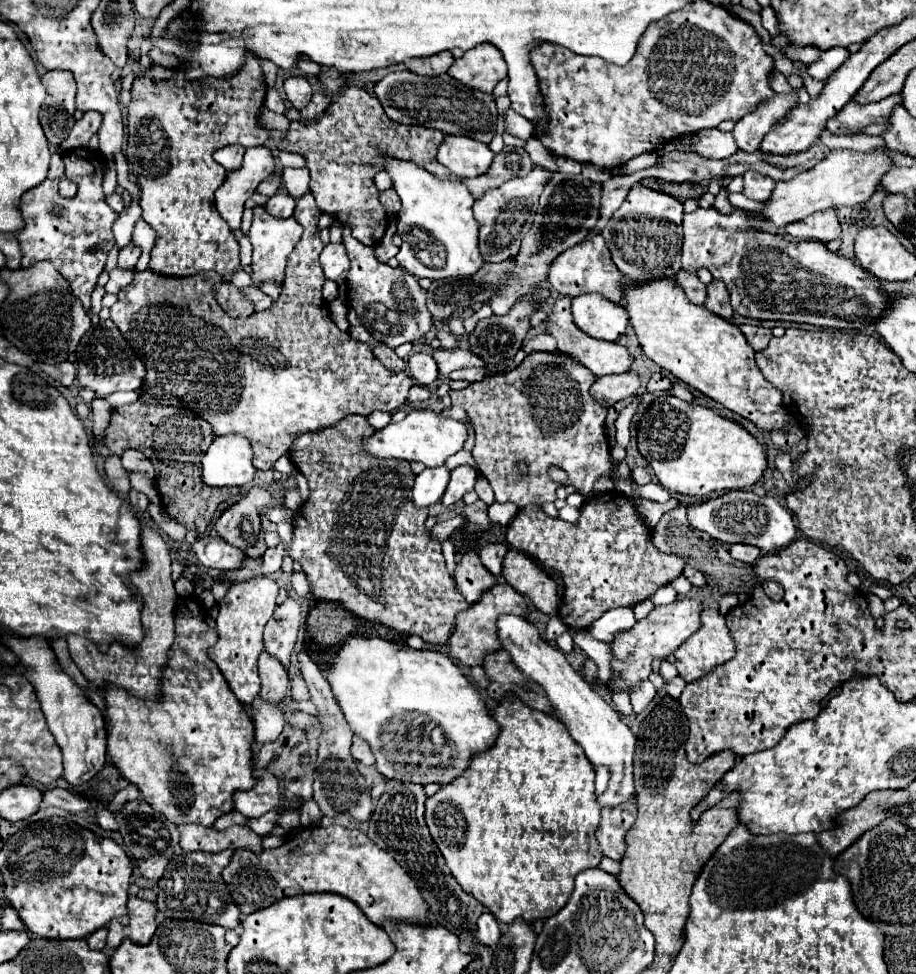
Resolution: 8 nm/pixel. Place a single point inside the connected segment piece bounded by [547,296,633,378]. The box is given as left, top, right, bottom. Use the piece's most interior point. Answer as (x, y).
(602, 358)

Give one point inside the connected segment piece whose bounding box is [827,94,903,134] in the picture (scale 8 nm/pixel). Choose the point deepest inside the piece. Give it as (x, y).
(851, 118)

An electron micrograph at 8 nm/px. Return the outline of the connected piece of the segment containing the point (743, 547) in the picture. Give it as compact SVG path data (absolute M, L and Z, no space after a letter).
M733 544L733 546L729 548L729 552L731 552L731 556L733 556L735 560L747 562L747 564L755 564L757 558L759 558L759 554L761 554L759 548L747 546L747 544Z

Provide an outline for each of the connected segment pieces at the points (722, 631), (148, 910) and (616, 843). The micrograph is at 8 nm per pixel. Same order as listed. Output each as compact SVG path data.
M705 608L703 614L701 614L701 622L703 622L701 630L697 634L689 636L679 646L679 650L673 654L675 656L677 672L679 672L679 676L685 682L697 682L697 680L701 680L715 666L725 664L725 662L729 662L735 656L735 642L731 638L731 632L729 632L727 624L725 624L725 616L719 610L715 610L715 608Z
M131 896L127 902L129 908L129 924L121 926L117 920L109 922L107 926L107 946L105 952L113 954L113 950L119 946L121 940L129 938L137 944L145 944L153 938L155 930L157 930L157 922L155 922L155 914L157 908L153 902L145 902L137 896Z
M631 798L615 808L601 808L601 822L595 830L595 838L601 844L605 856L621 860L625 854L625 834L635 822L637 802Z

